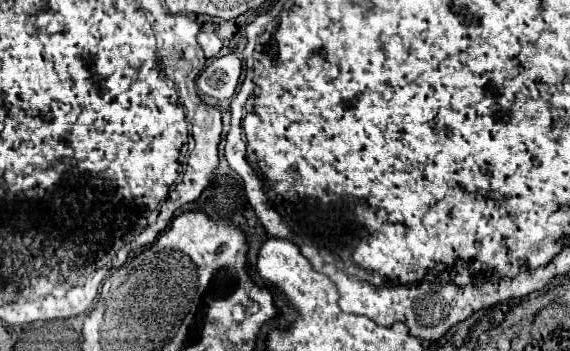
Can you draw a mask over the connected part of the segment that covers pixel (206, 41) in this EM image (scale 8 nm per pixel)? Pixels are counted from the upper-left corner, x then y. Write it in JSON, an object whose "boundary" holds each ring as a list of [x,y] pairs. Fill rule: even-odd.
{"boundary":[[[199,32],[197,42],[203,48],[203,52],[205,52],[207,58],[217,56],[219,50],[221,50],[221,40],[219,40],[219,36],[215,32]]]}

